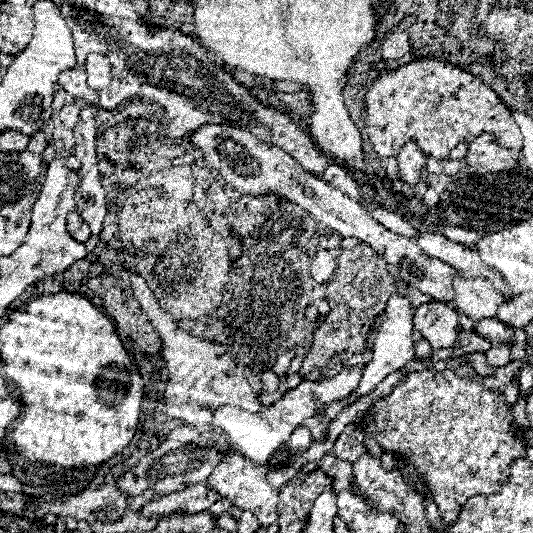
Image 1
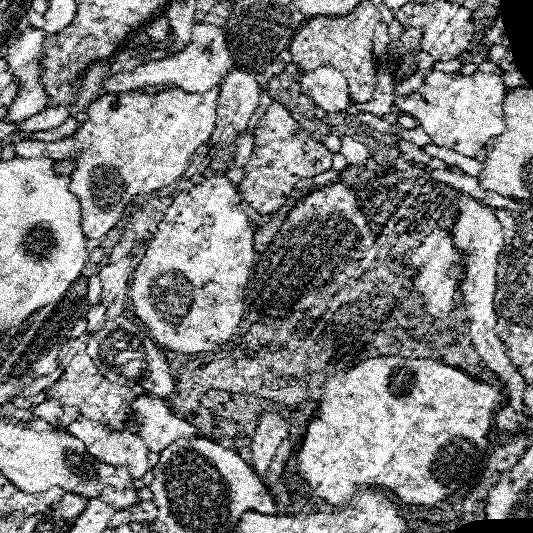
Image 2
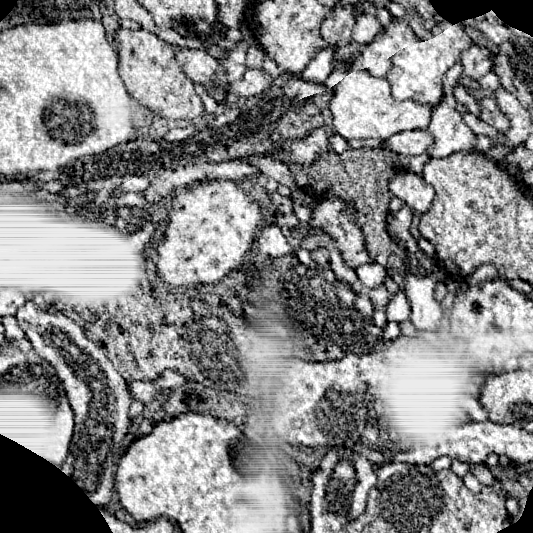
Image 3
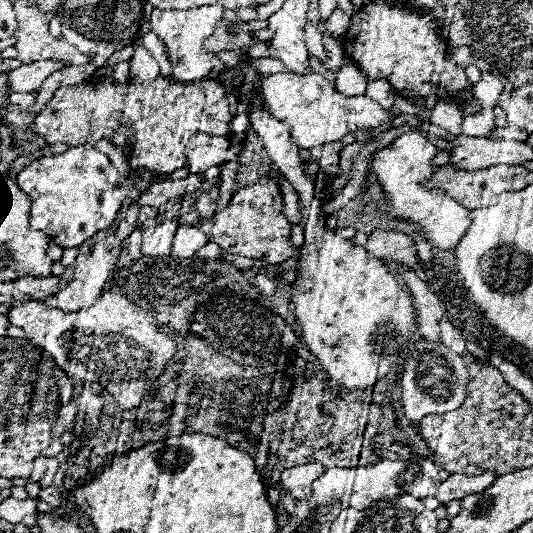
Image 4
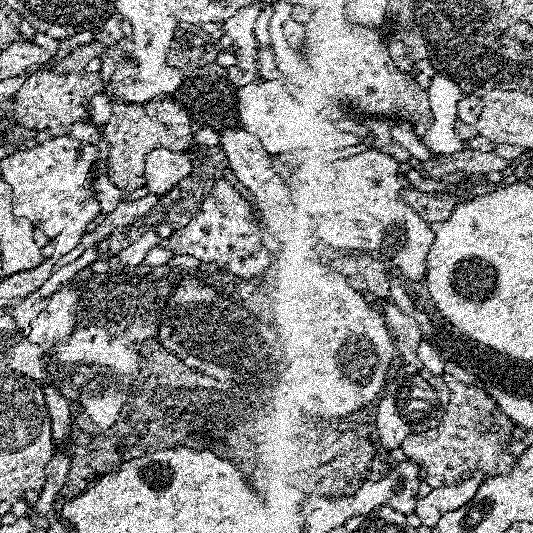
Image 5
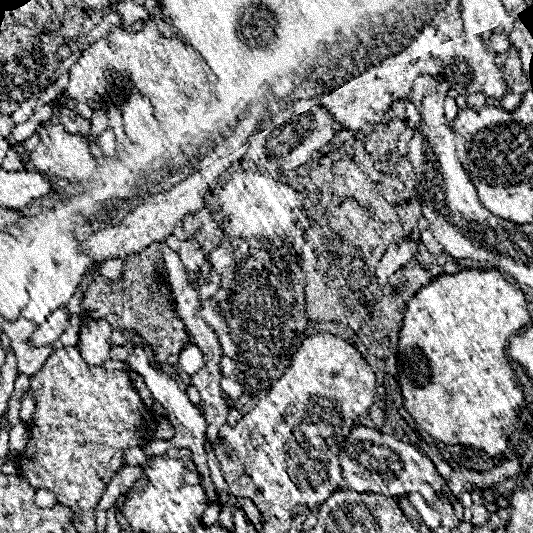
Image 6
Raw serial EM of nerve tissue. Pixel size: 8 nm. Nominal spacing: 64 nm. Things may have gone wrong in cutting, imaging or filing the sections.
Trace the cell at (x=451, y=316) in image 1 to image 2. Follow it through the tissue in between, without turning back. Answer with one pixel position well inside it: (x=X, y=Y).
(x=328, y=87)

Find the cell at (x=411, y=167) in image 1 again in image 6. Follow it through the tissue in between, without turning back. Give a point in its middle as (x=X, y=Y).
(x=142, y=127)

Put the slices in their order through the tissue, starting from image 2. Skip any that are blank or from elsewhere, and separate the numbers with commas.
2, 5, 4, 3, 6, 1

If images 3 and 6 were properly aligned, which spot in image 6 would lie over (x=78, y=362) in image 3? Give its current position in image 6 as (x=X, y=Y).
(x=435, y=176)

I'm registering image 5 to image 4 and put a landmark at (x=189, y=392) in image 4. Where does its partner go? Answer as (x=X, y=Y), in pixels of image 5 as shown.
(x=170, y=407)

